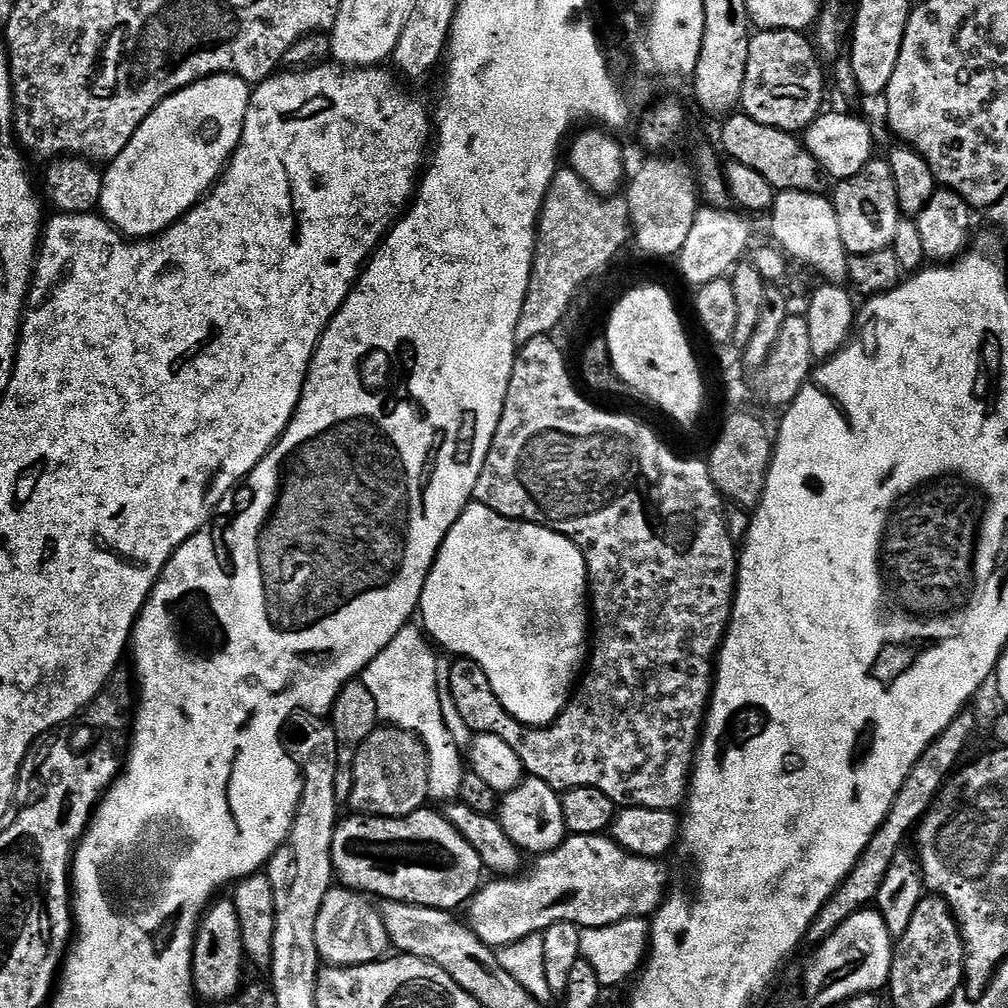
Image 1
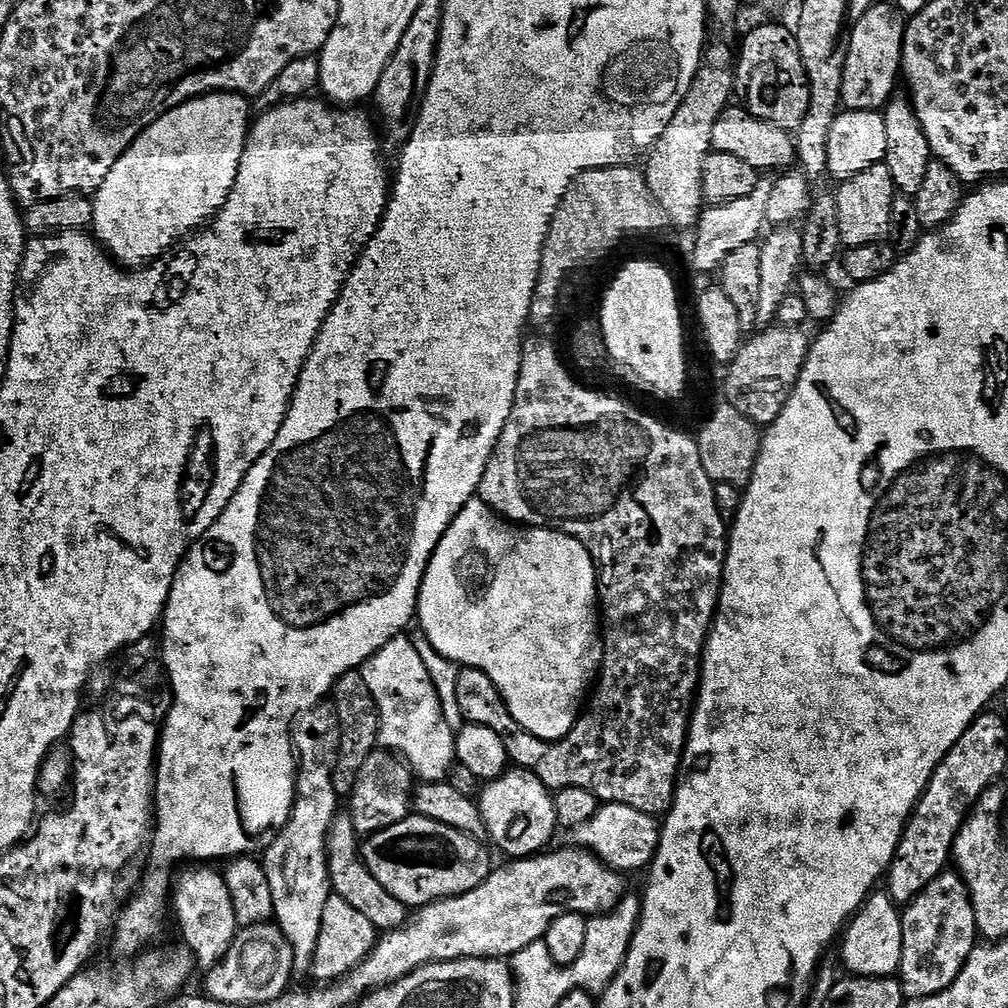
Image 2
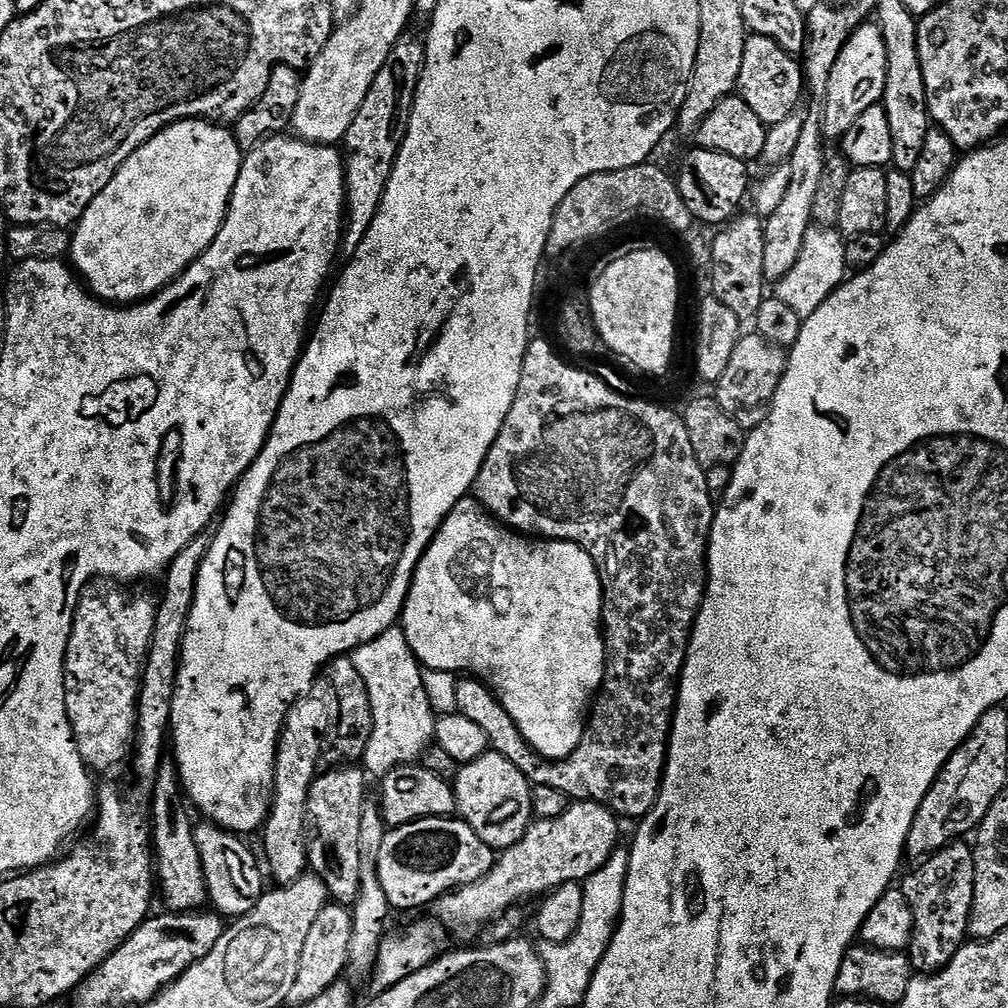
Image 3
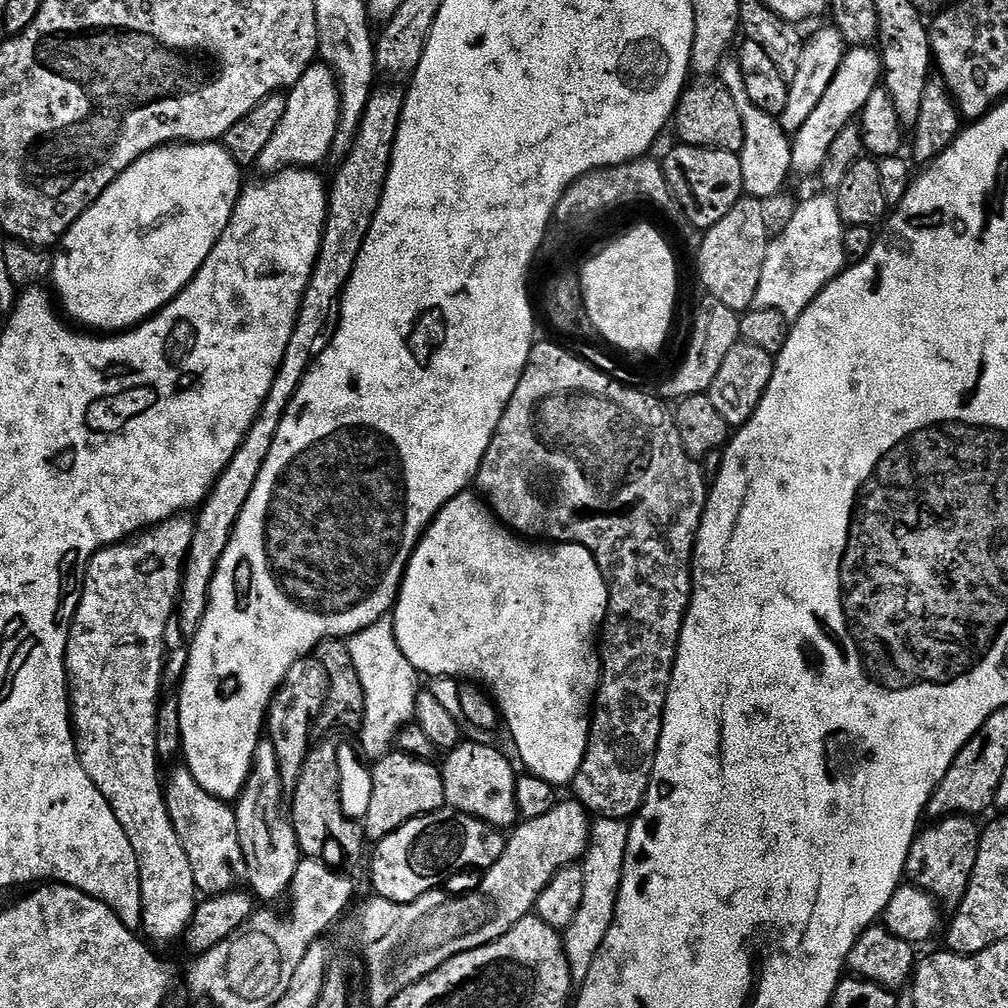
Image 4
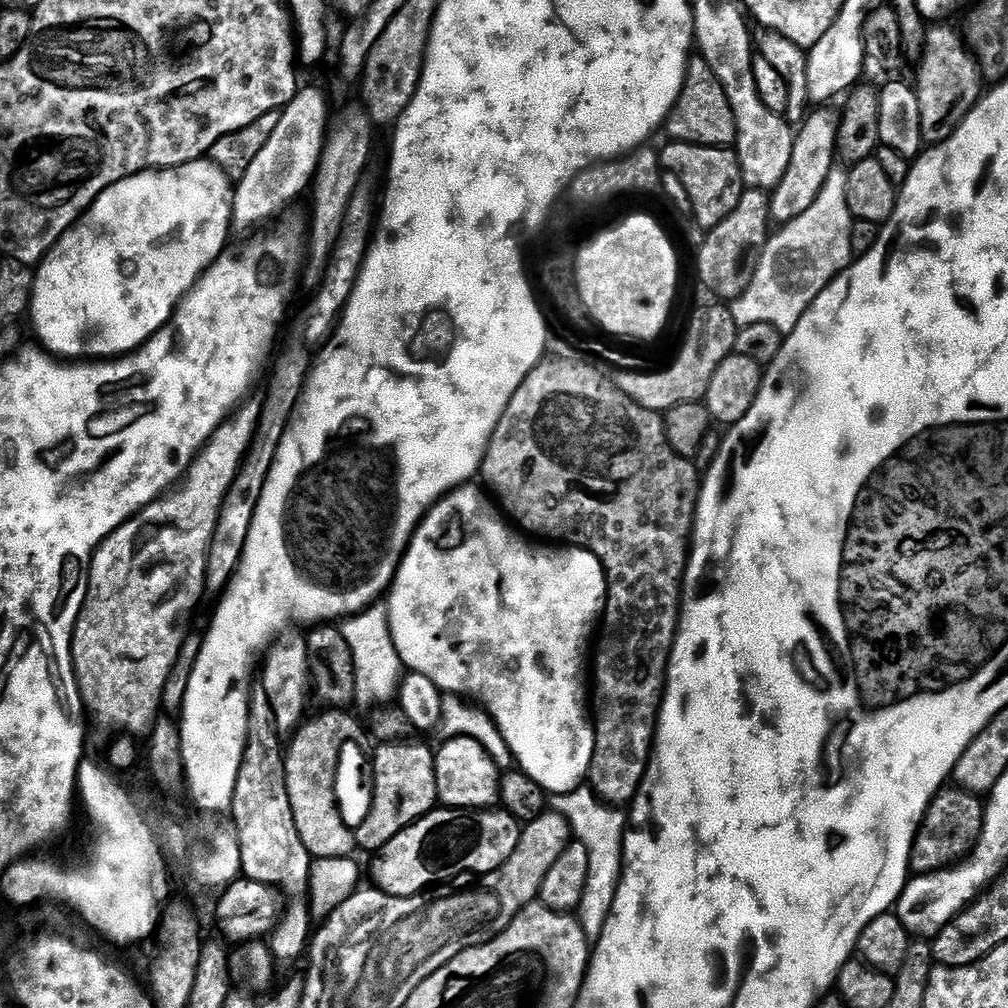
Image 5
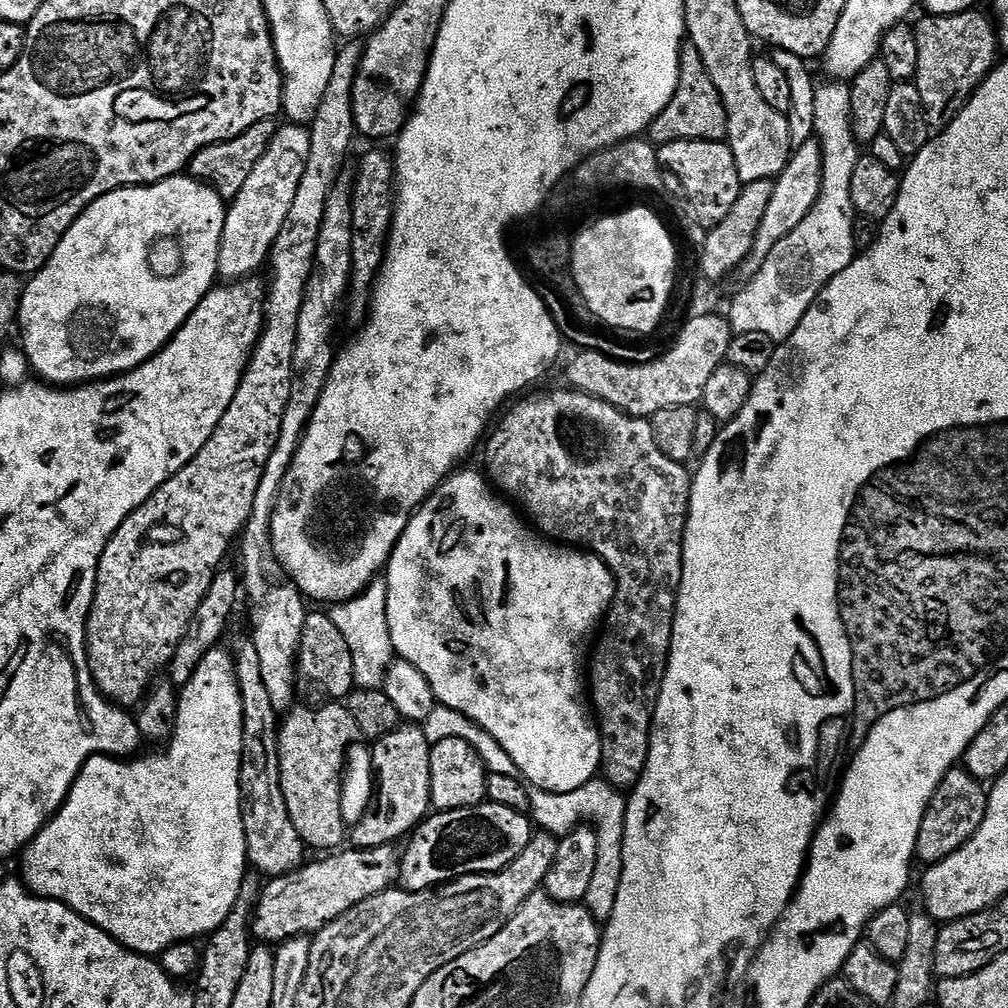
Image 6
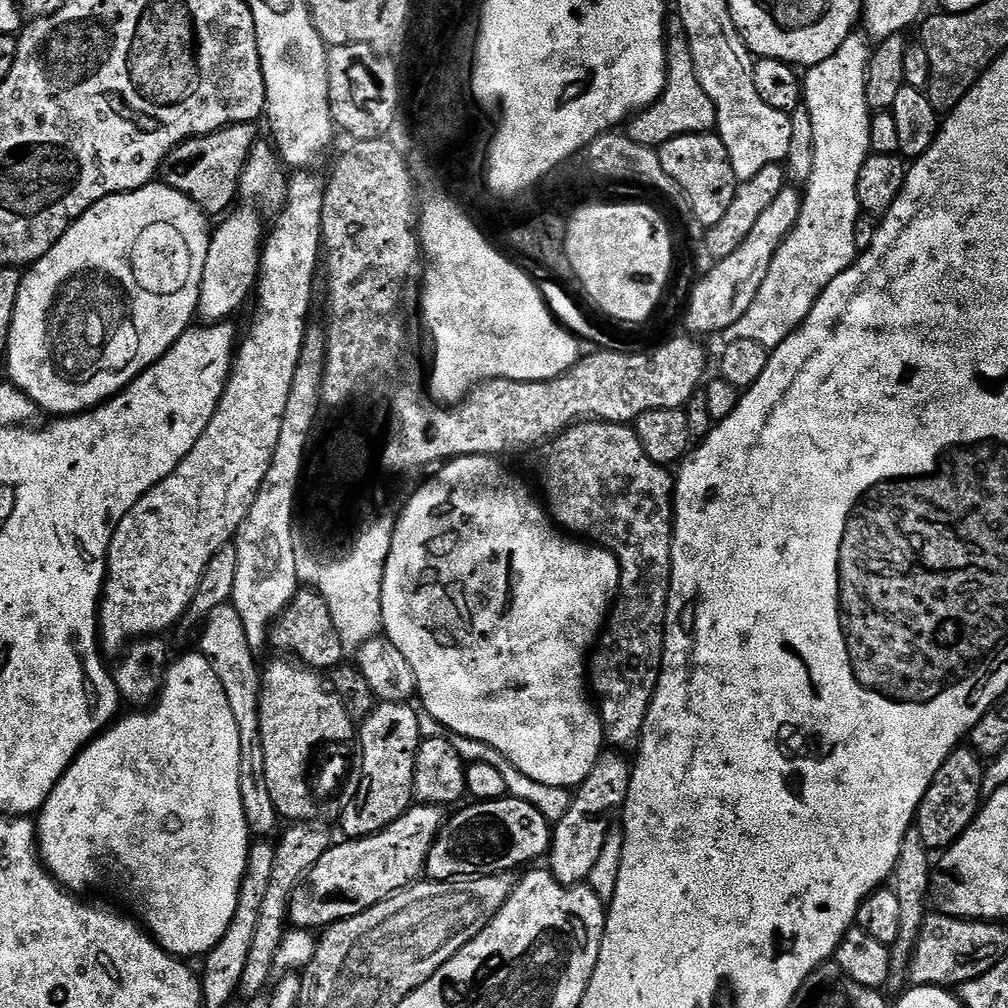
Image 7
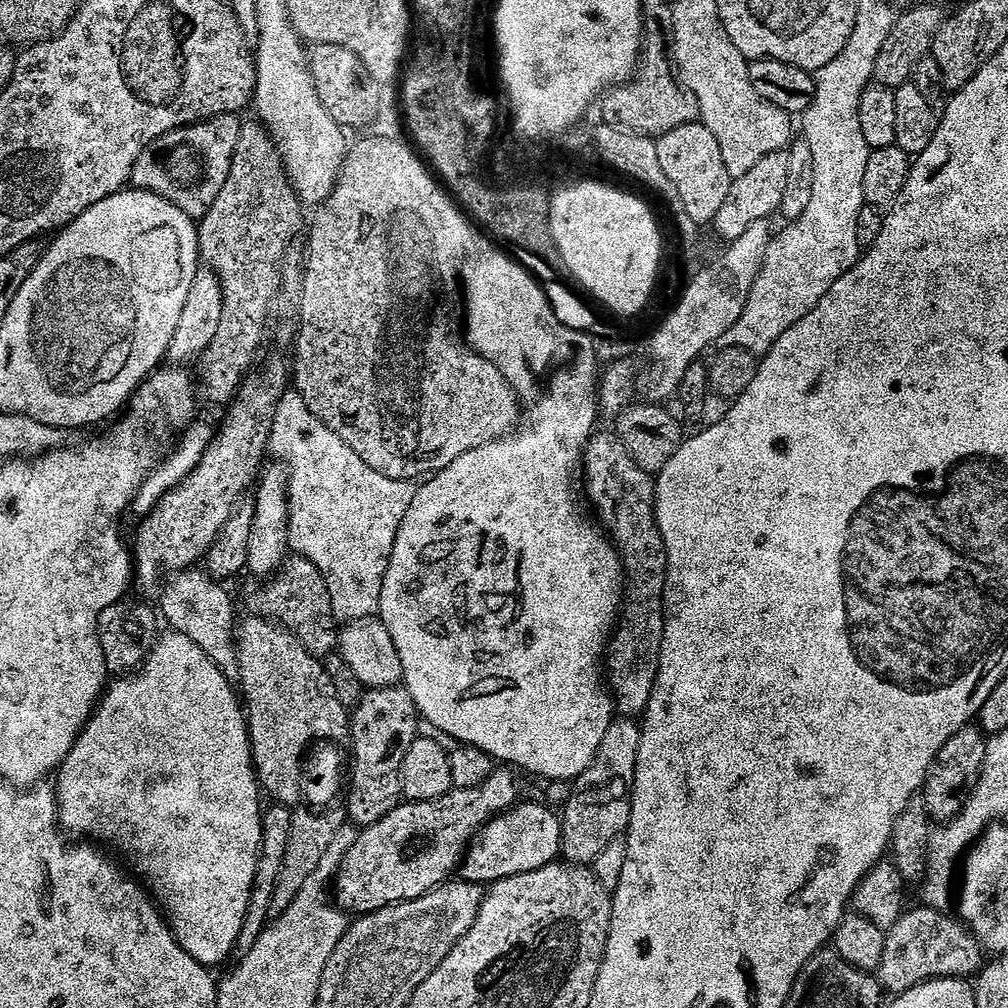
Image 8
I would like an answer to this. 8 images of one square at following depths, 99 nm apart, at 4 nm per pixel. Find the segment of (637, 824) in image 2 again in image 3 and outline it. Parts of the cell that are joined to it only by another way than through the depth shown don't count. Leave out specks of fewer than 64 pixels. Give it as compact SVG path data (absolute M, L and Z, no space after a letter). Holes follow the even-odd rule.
M592 800L569 803L558 818L537 819L518 843L499 853L491 872L483 876L484 892L480 892L480 900L484 900L484 908L504 916L517 907L519 900L541 897L563 884L587 880L606 866L621 843L619 823L615 812Z

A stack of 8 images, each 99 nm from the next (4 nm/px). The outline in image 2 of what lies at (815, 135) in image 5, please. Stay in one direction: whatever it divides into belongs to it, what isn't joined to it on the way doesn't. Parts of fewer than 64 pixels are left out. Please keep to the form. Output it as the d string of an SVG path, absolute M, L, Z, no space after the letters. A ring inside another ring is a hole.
M879 2L853 26L850 48L841 82L841 101L849 112L874 112L893 99L901 75L900 55L904 52L906 20L891 3Z

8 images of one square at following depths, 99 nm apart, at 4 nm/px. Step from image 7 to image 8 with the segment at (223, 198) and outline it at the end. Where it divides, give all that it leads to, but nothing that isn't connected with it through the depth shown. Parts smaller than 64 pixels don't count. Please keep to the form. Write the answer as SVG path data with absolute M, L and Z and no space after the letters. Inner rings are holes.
M236 114L215 116L213 120L203 120L201 124L189 124L186 128L166 133L138 158L132 168L131 187L160 196L178 206L178 210L186 213L191 220L203 220L210 206L218 202L218 194L222 194L226 178L230 178L241 123L241 117Z

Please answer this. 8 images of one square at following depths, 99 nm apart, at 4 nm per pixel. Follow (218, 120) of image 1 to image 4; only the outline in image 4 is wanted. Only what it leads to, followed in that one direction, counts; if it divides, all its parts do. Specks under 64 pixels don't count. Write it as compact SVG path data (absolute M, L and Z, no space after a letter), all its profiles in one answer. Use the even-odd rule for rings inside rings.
M176 142L155 148L133 162L80 215L68 233L60 237L52 261L50 284L56 287L55 295L62 312L64 307L63 315L69 321L77 320L81 329L116 334L143 324L148 317L165 308L194 279L222 238L240 203L240 172L241 165L234 162L220 142Z

